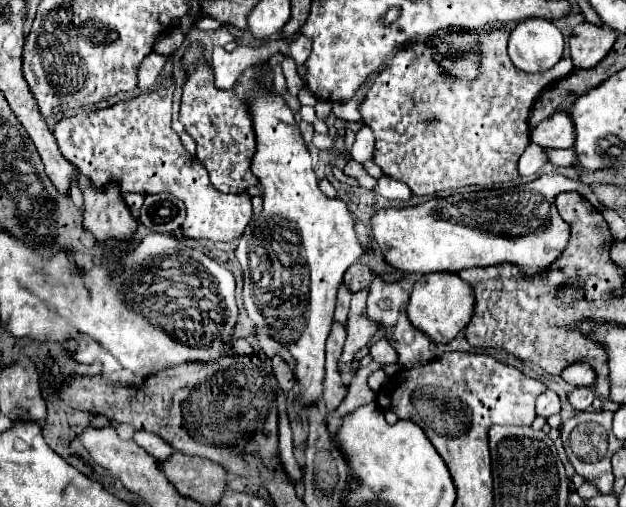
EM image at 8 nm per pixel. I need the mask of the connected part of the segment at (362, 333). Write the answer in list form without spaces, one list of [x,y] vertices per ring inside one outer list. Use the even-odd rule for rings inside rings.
[[[359,291],[353,293],[351,297],[351,305],[349,305],[349,317],[345,323],[345,331],[347,331],[347,339],[343,343],[343,353],[339,359],[339,369],[347,363],[353,361],[353,355],[367,345],[367,341],[377,333],[377,327],[373,327],[373,323],[369,323],[369,319],[365,319],[365,299],[367,299],[369,291]]]

